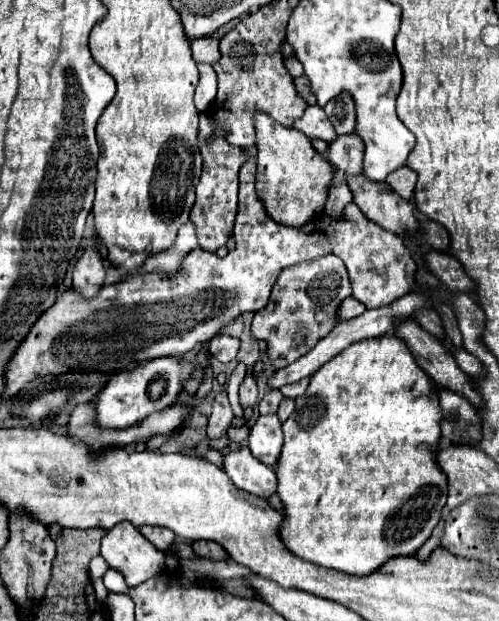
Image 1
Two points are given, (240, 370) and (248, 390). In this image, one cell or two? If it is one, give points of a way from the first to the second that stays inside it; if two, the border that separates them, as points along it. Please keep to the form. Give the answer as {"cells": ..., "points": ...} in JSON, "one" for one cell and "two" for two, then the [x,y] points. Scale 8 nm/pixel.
{"cells":"two","points":[[244,409],[241,407],[241,402],[239,399],[239,387],[241,386],[244,376],[247,375],[247,373]]}

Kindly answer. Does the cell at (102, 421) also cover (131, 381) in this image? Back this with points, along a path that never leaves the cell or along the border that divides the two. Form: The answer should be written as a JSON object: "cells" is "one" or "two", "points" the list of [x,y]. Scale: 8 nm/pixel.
{"cells":"one","points":[[108,399]]}

